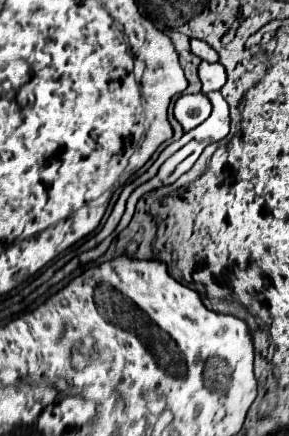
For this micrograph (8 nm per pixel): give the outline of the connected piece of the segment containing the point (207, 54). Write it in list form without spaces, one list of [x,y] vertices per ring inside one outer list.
[[[191,38],[191,52],[205,62],[217,62],[219,58],[217,52],[205,40],[199,40],[199,38]]]

